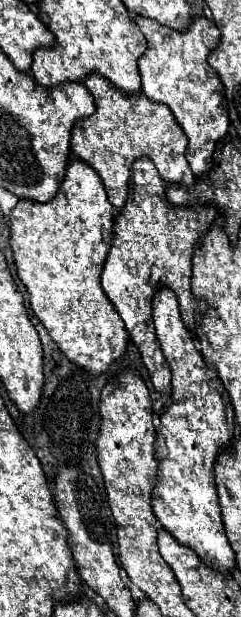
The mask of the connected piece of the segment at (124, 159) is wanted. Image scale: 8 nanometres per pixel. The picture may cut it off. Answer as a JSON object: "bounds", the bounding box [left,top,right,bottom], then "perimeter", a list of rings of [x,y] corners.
{"bounds":[70,75,194,211],"perimeter":[[[98,75],[88,77],[84,85],[96,101],[96,115],[74,125],[70,149],[80,161],[98,171],[108,199],[116,211],[122,211],[126,205],[130,169],[132,163],[140,157],[148,157],[156,165],[162,181],[166,181],[168,185],[194,185],[194,175],[186,161],[186,135],[176,123],[168,105],[158,105],[144,93],[124,95],[118,87],[108,83],[108,79]]]}

